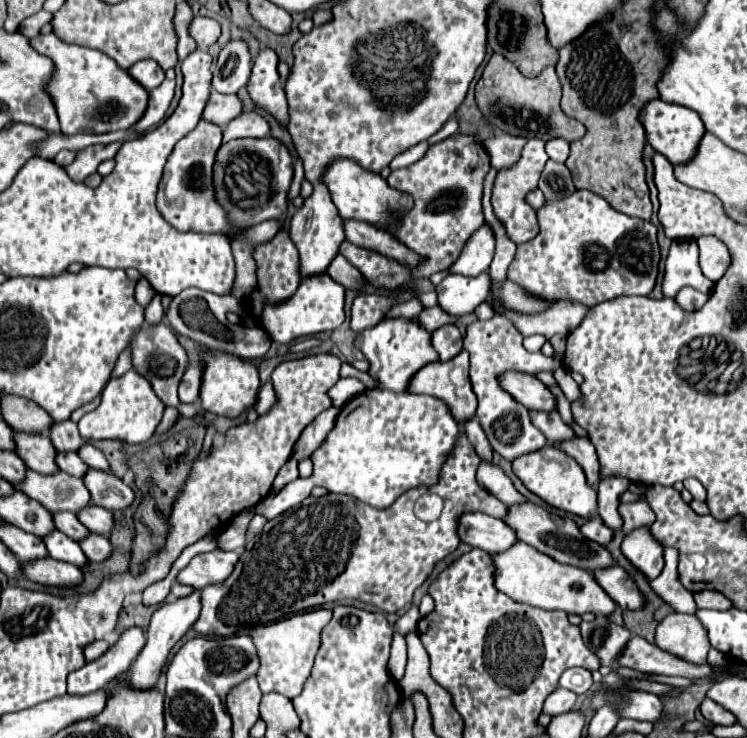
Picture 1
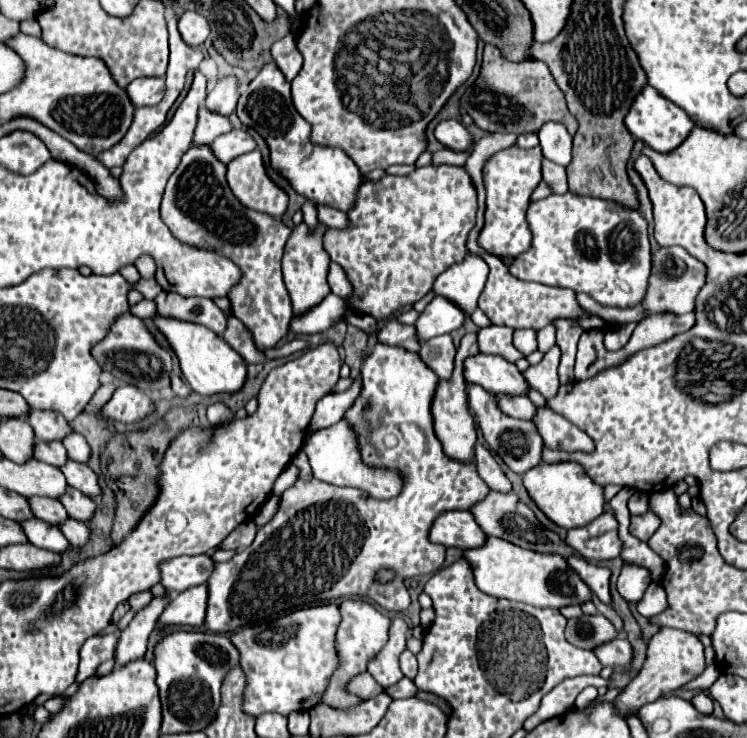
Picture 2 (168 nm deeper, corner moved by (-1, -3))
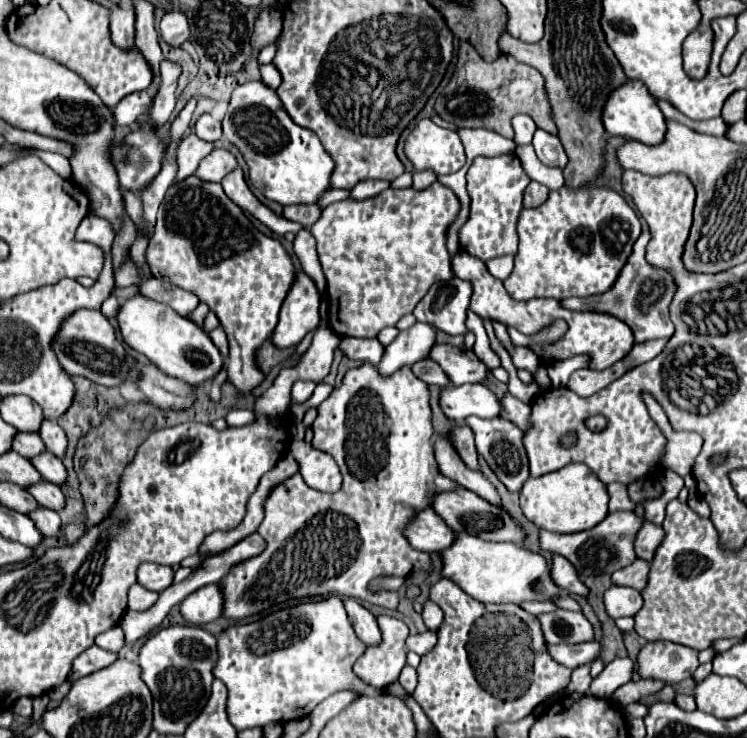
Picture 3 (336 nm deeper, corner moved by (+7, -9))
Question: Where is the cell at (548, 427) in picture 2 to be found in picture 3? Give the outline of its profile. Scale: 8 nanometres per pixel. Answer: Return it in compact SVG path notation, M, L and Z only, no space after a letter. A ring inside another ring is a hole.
M506 392L504 398L500 398L500 404L502 404L502 410L500 410L502 418L508 418L510 422L514 422L522 430L526 430L530 426L530 422L528 422L530 420L530 404L520 402L510 392Z

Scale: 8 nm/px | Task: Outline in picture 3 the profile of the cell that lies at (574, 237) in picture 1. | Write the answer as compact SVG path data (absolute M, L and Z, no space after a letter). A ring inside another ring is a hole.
M584 186L584 188L566 188L550 192L550 198L532 210L522 210L518 220L520 246L516 254L516 264L512 274L504 280L508 294L514 300L532 300L532 298L556 298L564 300L568 296L592 296L606 292L618 278L620 268L632 252L632 244L640 236L640 220L628 202L608 186Z

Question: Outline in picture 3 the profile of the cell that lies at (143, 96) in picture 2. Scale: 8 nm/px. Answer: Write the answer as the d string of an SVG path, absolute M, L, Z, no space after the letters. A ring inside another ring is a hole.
M134 92L126 96L114 110L116 124L132 126L142 114L148 112L148 106L152 106L152 98L148 92Z

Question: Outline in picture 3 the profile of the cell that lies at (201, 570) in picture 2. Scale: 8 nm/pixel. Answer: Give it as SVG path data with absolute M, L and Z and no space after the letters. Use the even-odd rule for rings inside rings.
M142 562L136 576L138 576L138 584L142 584L148 590L160 592L160 590L166 590L172 584L174 572L172 572L170 566L156 566L156 564Z

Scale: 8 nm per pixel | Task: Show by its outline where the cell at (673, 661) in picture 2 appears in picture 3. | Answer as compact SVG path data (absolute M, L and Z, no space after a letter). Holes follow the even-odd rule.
M650 642L638 654L638 674L664 680L666 684L692 678L698 664L698 650L674 642Z

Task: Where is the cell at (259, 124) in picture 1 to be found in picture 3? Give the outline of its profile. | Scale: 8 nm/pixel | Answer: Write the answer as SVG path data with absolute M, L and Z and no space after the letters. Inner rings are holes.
M212 150L198 166L196 176L202 182L222 182L226 174L230 174L238 166L236 158L226 150Z

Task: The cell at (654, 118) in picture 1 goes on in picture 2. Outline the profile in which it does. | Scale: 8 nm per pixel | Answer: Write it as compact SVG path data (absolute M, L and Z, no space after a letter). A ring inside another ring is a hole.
M646 86L636 96L636 100L626 116L626 128L630 130L632 136L642 140L646 146L652 146L652 150L672 152L680 146L680 142L684 142L688 138L688 132L694 128L694 122L682 108L678 108L676 104L672 104L670 100L660 96L652 86Z

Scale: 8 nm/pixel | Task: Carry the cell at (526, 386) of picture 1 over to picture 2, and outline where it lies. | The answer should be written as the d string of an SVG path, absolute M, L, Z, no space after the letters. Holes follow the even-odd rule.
M476 354L468 358L464 362L464 376L466 382L480 384L484 390L492 394L508 392L508 396L526 396L530 390L516 364L506 362L500 356Z

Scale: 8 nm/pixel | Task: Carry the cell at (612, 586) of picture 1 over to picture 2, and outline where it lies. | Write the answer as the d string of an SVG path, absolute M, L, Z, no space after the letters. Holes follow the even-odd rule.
M582 556L568 558L568 564L580 574L580 578L590 586L590 590L604 604L612 604L612 596L610 596L610 570L608 568L598 566L594 562L588 562Z

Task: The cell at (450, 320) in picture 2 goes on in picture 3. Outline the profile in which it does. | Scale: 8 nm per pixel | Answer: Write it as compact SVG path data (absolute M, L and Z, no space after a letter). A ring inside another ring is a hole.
M416 322L412 328L400 332L392 344L384 348L384 358L378 366L380 374L390 376L402 366L412 366L422 360L428 350L434 346L436 330L430 324Z

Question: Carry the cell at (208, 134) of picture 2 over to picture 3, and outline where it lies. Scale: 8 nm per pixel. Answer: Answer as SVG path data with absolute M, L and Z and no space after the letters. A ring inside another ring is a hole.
M188 132L186 138L176 148L178 172L176 172L176 180L174 182L180 182L180 180L192 176L196 172L200 160L206 158L210 152L212 152L212 144L210 142L202 142L194 132Z

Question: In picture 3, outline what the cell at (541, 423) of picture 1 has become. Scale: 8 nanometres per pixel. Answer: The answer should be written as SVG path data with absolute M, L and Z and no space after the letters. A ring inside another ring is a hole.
M464 384L440 390L440 408L446 418L464 422L476 414L480 418L494 418L500 412L500 400L484 384Z

